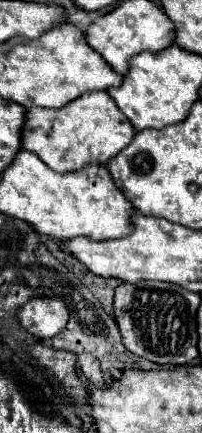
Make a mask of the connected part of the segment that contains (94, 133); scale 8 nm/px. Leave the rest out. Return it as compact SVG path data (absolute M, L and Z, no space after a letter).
M89 91L61 109L25 109L25 133L21 149L35 153L47 167L59 173L77 171L89 163L105 165L135 137L135 129L119 111L107 91Z

